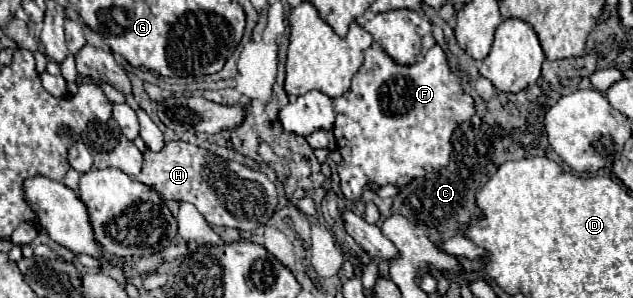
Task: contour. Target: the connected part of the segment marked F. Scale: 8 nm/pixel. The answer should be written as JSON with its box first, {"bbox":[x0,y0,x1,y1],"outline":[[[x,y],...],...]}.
{"bbox":[333,43,475,201],"outline":[[[373,43],[367,53],[361,69],[351,79],[351,89],[343,97],[333,99],[335,105],[335,139],[337,149],[343,155],[343,161],[337,165],[341,179],[341,193],[349,201],[357,201],[363,195],[363,187],[371,181],[377,185],[407,185],[413,179],[425,177],[431,171],[439,171],[449,163],[451,155],[451,135],[453,131],[469,121],[475,113],[473,97],[463,89],[461,79],[451,71],[449,59],[439,45],[427,51],[421,63],[403,67],[397,65],[377,43]]]}

